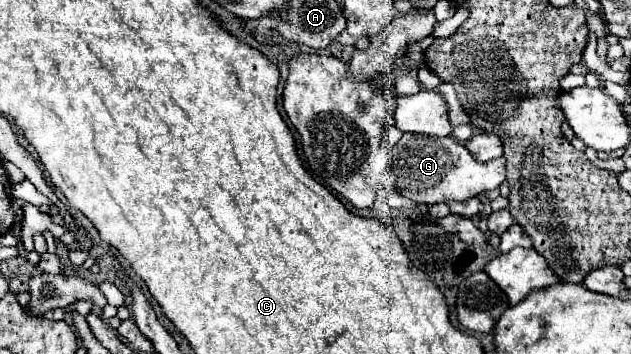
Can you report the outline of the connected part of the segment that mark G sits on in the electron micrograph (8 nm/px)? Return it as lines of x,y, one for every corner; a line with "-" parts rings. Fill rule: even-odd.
402,134
400,142
392,148
390,156
392,156
390,174
394,188
402,196
418,204
432,206
448,200
468,200
486,190
498,188
506,180
504,158
480,164
472,158
468,148
462,146
454,136
428,138
426,134

